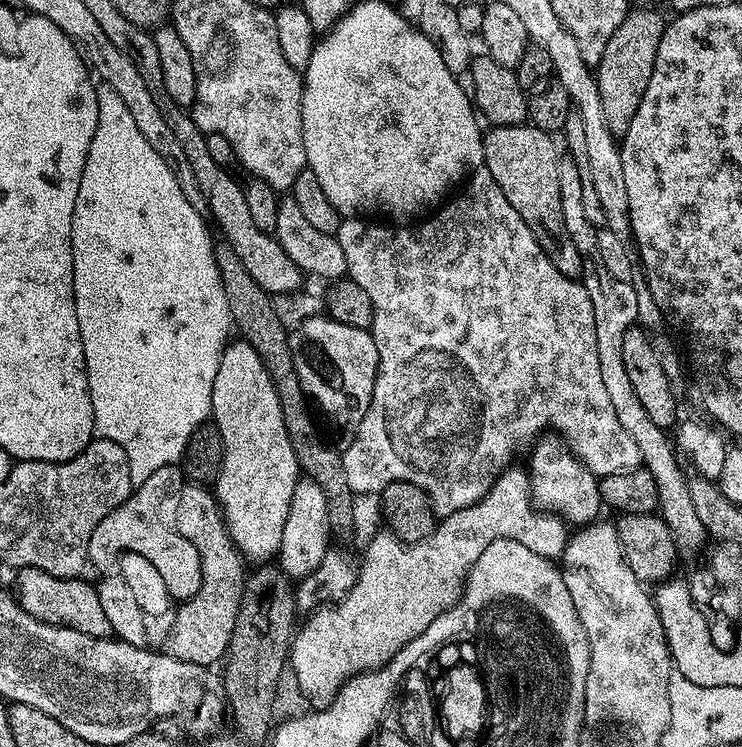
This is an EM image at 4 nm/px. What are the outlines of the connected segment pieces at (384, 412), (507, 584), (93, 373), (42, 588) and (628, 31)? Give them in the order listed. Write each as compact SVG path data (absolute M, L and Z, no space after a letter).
M477 168L467 177L466 184L468 189L457 200L449 199L437 211L441 212L425 224L400 228L404 226L393 226L391 223L371 224L368 221L371 219L368 218L344 218L341 219L340 229L335 234L346 254L348 276L358 282L358 286L362 286L366 294L370 294L370 302L374 306L374 322L370 331L380 359L370 406L362 422L354 430L353 436L356 437L349 442L348 449L343 449L342 452L342 466L346 466L346 482L350 482L353 494L379 494L395 480L414 482L428 493L428 497L432 499L432 508L440 518L454 514L471 504L477 504L492 488L497 476L504 471L516 444L523 440L531 441L548 429L561 434L571 445L572 452L598 478L641 467L638 446L618 423L614 405L606 395L606 386L602 382L598 367L598 338L594 334L594 306L590 306L590 294L579 279L562 274L562 270L558 270L558 266L554 266L554 262L546 258L542 246L538 246L534 234L530 234L530 226L526 226L526 222L518 218L518 210L514 210L514 206L506 202L506 194L502 194L498 182L494 182L487 168Z
M495 540L490 542L490 546L486 546L486 550L482 550L482 558L478 558L478 562L474 562L473 568L476 569L476 572L470 570L468 575L472 580L472 588L466 585L465 595L468 597L468 608L476 608L480 613L483 613L488 605L494 604L498 594L521 596L524 600L528 600L529 604L535 604L536 608L552 621L553 628L556 628L556 632L560 633L560 638L564 641L564 646L568 651L568 660L571 663L571 699L567 705L566 722L569 726L576 726L579 725L584 711L584 687L590 666L590 646L582 622L578 618L578 610L574 610L574 598L570 598L570 590L566 590L563 571L557 565L555 568L552 564L555 563L549 557L534 554L534 550L526 550L526 546L522 546L522 542Z
M101 83L96 89L98 102L98 126L94 130L94 138L90 142L90 150L86 158L86 166L82 170L82 182L78 186L78 198L74 202L72 215L72 301L76 304L78 314L78 330L82 338L84 351L84 368L88 372L88 393L94 414L94 432L97 437L114 442L126 450L126 458L130 466L130 478L133 485L146 482L154 470L167 464L174 464L184 459L184 451L194 434L194 430L205 423L212 414L212 387L214 374L218 374L220 359L225 344L229 343L234 325L230 306L226 302L226 290L222 290L222 278L218 274L214 239L204 225L201 209L190 206L186 194L182 194L182 186L178 186L178 178L158 158L154 146L142 138L142 130L134 123L130 110L126 110L126 102L110 90L110 86Z
M22 568L15 573L16 589L14 595L20 605L34 618L47 624L55 624L68 629L72 634L90 634L94 638L112 636L110 621L102 611L100 593L84 581L84 578L69 578L46 574L46 570Z
M633 7L622 26L610 34L610 42L606 42L606 50L602 50L602 58L595 65L598 94L602 94L602 115L614 137L622 138L626 130L630 130L630 122L642 103L642 94L646 94L646 86L650 86L650 74L654 74L654 58L658 58L658 42L662 42L665 23L665 17L660 17L654 9Z

